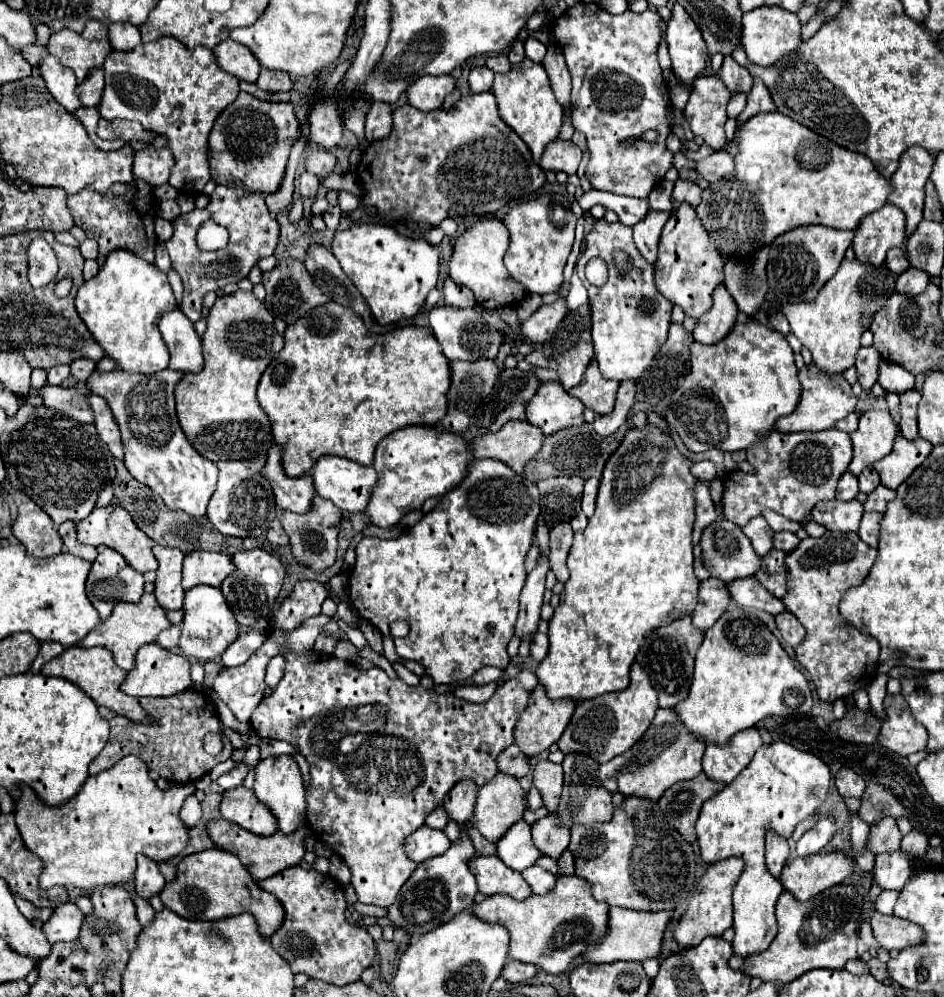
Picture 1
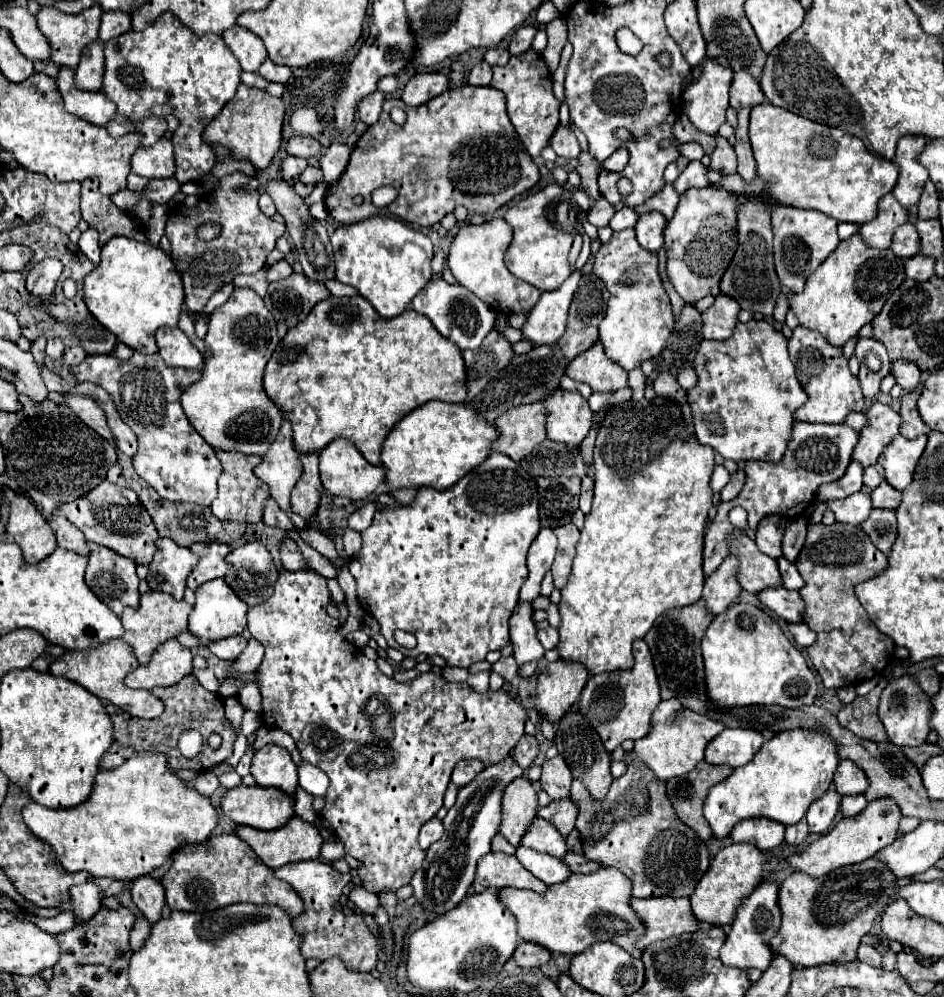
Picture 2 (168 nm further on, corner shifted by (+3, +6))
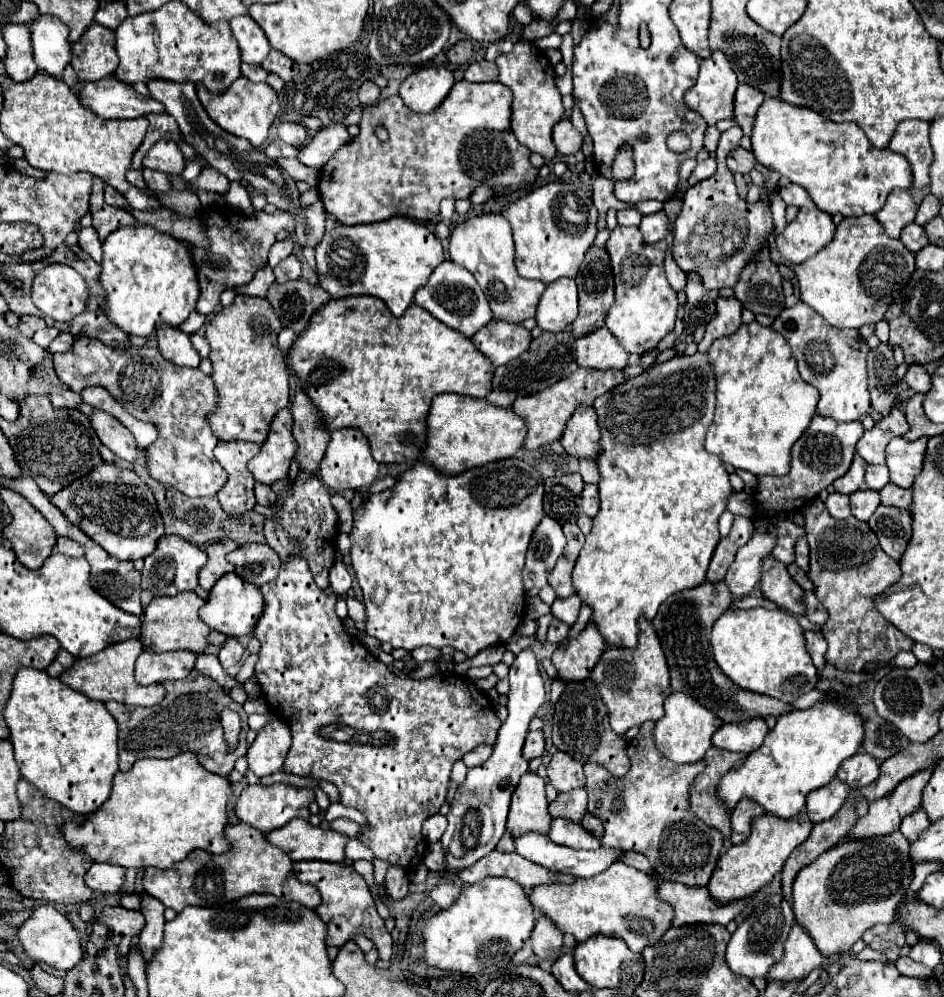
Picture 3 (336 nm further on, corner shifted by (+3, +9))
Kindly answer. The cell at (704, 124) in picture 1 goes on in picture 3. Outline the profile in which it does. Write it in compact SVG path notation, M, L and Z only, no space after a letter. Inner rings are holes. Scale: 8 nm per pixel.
M713 51L709 59L701 61L695 87L685 93L687 105L697 111L707 125L721 119L733 119L733 99L737 89L737 75L721 51Z

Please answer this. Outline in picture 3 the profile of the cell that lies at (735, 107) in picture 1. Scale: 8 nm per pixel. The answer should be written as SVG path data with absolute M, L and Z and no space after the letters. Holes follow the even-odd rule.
M735 123L729 131L721 133L721 141L719 141L719 149L717 149L717 161L719 167L715 171L713 177L689 187L689 191L685 193L683 199L683 207L679 211L679 217L675 221L675 243L673 243L673 257L675 263L687 273L687 271L697 271L703 279L703 285L707 289L721 289L721 287L733 287L745 267L745 263L749 263L755 257L757 249L763 249L767 245L767 239L773 231L773 217L771 217L771 199L769 195L773 191L767 191L767 199L759 199L757 203L745 203L735 189L735 179L733 173L727 169L725 165L725 157L729 151L739 147L739 141L743 137L741 127Z

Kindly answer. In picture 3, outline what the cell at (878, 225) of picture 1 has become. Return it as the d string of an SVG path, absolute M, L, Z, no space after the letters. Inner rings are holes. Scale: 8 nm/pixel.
M895 189L889 193L885 207L875 217L879 219L889 237L899 239L901 229L915 219L915 213L917 213L917 203L913 201L911 193Z

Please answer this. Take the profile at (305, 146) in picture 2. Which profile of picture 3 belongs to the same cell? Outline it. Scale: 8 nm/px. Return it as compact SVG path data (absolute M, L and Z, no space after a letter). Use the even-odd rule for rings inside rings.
M281 123L279 125L279 139L299 149L307 141L307 129L299 123Z

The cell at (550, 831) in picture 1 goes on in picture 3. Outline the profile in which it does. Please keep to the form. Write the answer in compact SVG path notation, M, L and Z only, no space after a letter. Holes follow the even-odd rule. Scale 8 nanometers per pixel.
M585 787L573 789L569 793L559 793L557 799L549 803L549 813L555 819L565 817L565 819L579 823L583 819L583 815L587 813L587 791L585 791Z

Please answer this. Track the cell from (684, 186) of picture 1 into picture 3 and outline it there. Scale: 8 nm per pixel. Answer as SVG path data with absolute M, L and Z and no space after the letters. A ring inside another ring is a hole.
M707 159L707 161L703 161L703 163L699 163L697 167L695 167L695 171L691 173L691 177L689 177L689 185L697 185L699 181L703 181L703 179L709 179L713 173L715 173L715 169L717 169L717 163L715 163L715 159Z

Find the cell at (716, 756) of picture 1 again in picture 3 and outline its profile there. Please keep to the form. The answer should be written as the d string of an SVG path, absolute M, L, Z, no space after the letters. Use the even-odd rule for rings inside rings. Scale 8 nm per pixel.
M749 719L745 723L725 723L713 735L713 745L727 751L751 753L761 747L767 731L769 729L765 725L765 719Z

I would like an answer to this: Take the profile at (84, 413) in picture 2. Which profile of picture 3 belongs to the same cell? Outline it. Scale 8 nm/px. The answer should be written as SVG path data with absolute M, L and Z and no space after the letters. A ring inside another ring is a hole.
M93 409L91 425L93 425L97 437L101 439L101 443L105 447L109 447L119 459L123 459L127 463L133 463L137 459L141 449L137 447L133 435L127 431L127 427L123 427L117 419L113 419L113 415Z

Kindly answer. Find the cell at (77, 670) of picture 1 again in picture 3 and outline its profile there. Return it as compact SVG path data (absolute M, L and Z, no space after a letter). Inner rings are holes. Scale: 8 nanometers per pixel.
M139 639L121 641L117 645L105 647L105 651L99 651L97 655L77 659L73 663L73 667L63 671L63 675L59 679L63 683L67 683L71 689L77 689L83 695L87 695L89 699L95 699L95 701L101 701L101 703L113 699L113 701L119 701L119 703L125 703L125 705L137 705L137 707L157 705L157 703L163 701L163 697L167 693L165 687L160 683L146 687L139 685L135 681L135 675L133 675L133 665L135 665L135 659L139 657L141 651L143 651L143 643Z

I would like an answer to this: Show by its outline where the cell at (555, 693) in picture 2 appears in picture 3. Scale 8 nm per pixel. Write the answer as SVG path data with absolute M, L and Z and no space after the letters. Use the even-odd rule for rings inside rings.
M587 623L587 627L577 637L571 637L565 645L557 647L551 661L563 681L581 681L591 675L603 651L605 639L601 639L601 633L597 633L597 629Z

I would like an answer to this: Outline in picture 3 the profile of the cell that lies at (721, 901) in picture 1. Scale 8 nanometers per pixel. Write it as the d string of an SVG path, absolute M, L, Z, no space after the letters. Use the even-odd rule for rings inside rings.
M765 813L753 819L751 835L743 843L729 847L727 853L723 853L717 861L717 867L707 885L713 899L717 899L719 903L731 903L759 891L781 871L787 857L793 853L795 847L799 847L809 837L811 829L813 823L805 813L799 813L799 817L793 819L779 819L775 815Z

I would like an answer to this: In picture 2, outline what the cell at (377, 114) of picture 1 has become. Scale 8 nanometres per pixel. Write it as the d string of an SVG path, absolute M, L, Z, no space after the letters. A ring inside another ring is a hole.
M379 90L369 94L369 96L365 96L365 100L361 100L359 110L357 110L359 112L359 120L365 122L367 126L373 126L379 120L383 102L385 102L385 94L379 92Z

